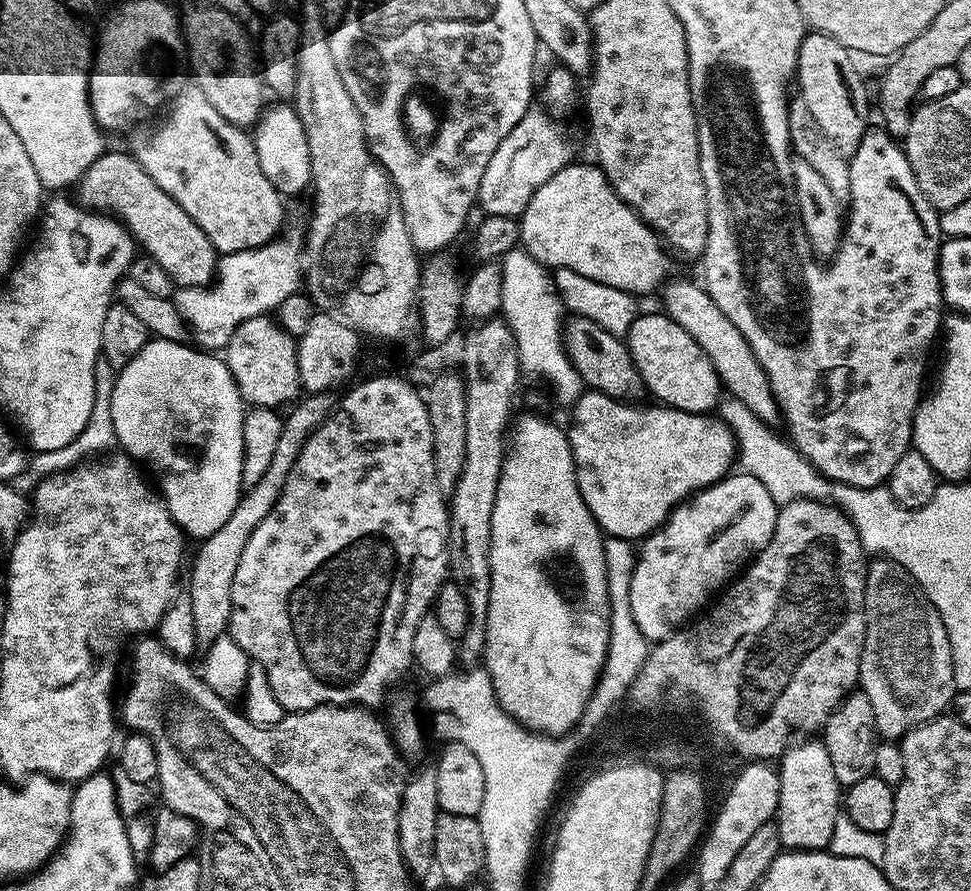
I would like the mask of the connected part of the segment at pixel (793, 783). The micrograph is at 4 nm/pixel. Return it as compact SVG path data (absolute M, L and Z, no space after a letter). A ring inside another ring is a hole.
M804 738L801 744L793 743L784 749L783 756L778 760L780 773L780 793L774 817L774 828L780 835L779 843L785 849L798 852L819 852L827 849L830 834L834 834L834 822L842 815L842 786L838 778L834 778L834 765L830 762L830 754L826 754L823 739Z

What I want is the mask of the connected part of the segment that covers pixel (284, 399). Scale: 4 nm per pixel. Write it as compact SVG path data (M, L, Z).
M268 314L250 318L234 330L228 347L223 349L222 359L230 370L232 382L238 386L240 399L245 405L280 410L283 409L283 404L291 405L301 395L297 343L297 337L280 327Z

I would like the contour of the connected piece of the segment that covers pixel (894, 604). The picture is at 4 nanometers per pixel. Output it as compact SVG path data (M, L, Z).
M876 558L867 565L864 573L864 613L866 634L860 659L859 691L870 698L874 706L877 733L885 741L896 742L912 728L925 724L935 716L945 715L954 700L954 670L950 654L950 638L938 610L926 598L918 582L898 562L887 558Z

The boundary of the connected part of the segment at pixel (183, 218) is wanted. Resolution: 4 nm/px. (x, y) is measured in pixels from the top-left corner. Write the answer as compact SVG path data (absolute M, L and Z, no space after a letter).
M105 150L80 175L79 188L81 196L79 199L89 209L117 217L120 223L131 232L132 239L137 245L147 255L152 256L154 262L158 262L158 266L166 270L166 274L170 274L176 288L202 288L211 285L215 280L218 253L216 247L210 242L210 238L202 234L202 226L198 226L198 222L194 222L194 218L190 218L190 214L186 214L186 210L182 210L182 206L178 206L178 202L174 202L174 198L170 198L170 194L166 194L162 186L158 186L158 182L154 182L154 178L150 178L150 174L146 174L146 170L142 170L142 166L127 151Z

